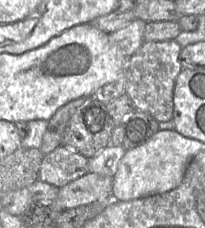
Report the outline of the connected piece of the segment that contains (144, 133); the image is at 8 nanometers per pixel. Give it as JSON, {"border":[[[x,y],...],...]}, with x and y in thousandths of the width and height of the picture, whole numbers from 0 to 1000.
{"border":[[[659,482],[590,539],[561,548],[595,548],[605,566],[605,610],[595,640],[610,649],[610,658],[629,658],[702,632],[746,588],[756,588],[776,570],[776,535],[727,500],[678,482]]]}

